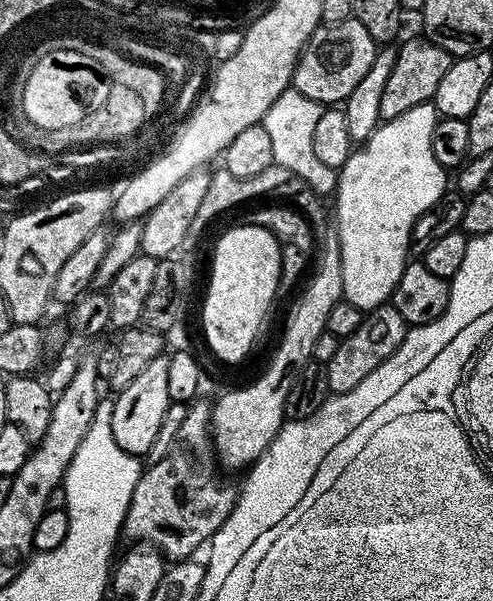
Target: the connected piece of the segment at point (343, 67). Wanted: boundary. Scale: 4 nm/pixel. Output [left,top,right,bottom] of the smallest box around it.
[292,17,379,107]

